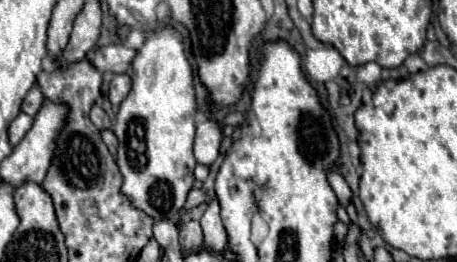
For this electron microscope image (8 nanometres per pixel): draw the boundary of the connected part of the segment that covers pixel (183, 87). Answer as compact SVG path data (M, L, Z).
M172 27L150 31L142 51L138 51L132 63L132 89L126 95L126 99L120 103L112 129L120 141L120 147L116 153L116 165L124 179L120 191L122 195L130 199L130 203L136 209L144 211L154 221L176 217L186 203L188 191L192 189L192 183L194 183L192 171L196 167L196 159L192 153L194 113L196 113L196 99L194 99L194 87L192 87L192 67L186 59L182 37Z

